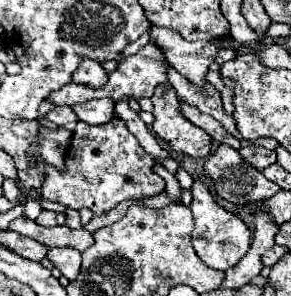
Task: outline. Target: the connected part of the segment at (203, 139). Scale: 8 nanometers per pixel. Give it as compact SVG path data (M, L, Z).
M162 84L154 90L154 124L152 132L158 134L172 150L184 152L192 158L208 158L212 150L212 138L178 112L178 98L172 86Z

